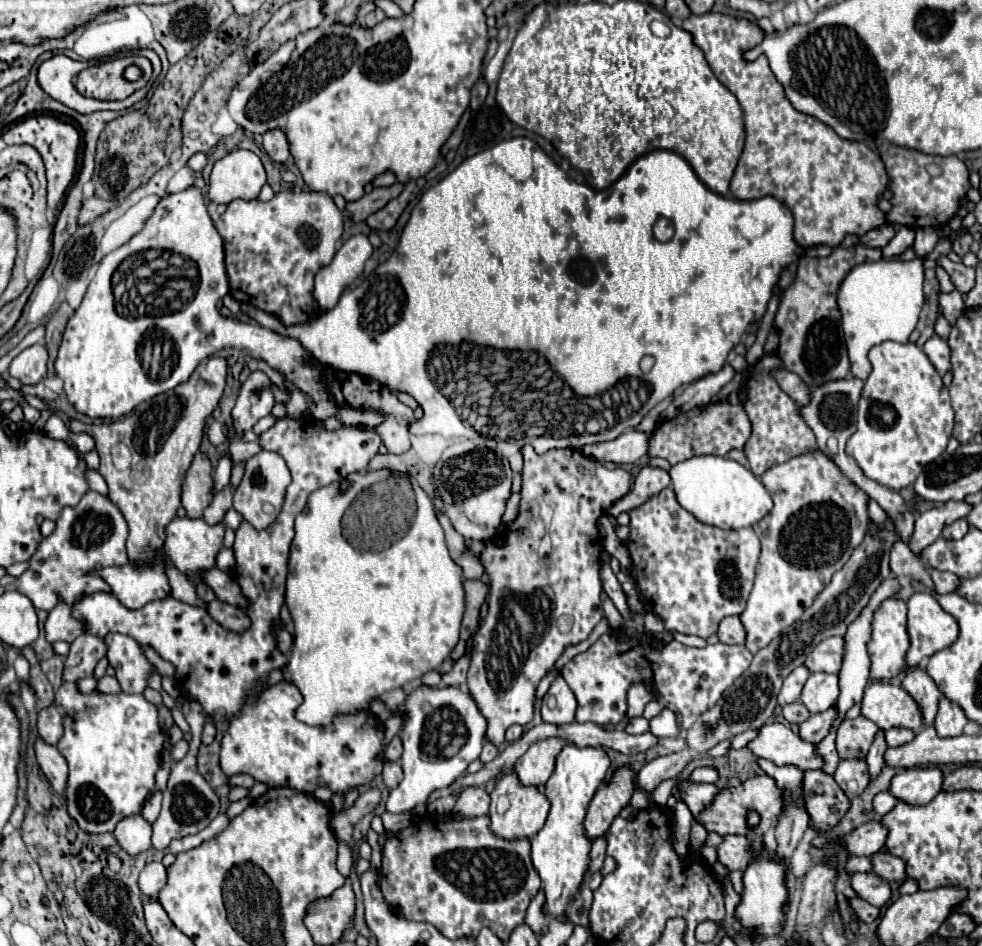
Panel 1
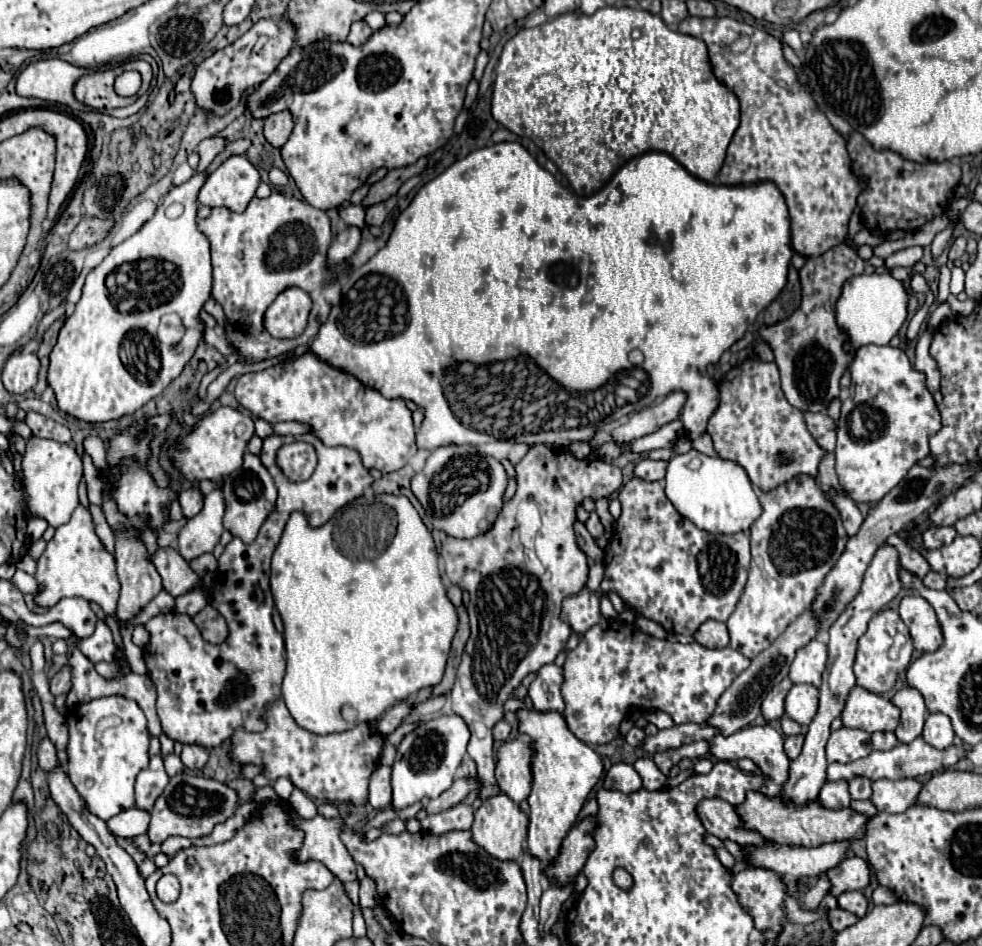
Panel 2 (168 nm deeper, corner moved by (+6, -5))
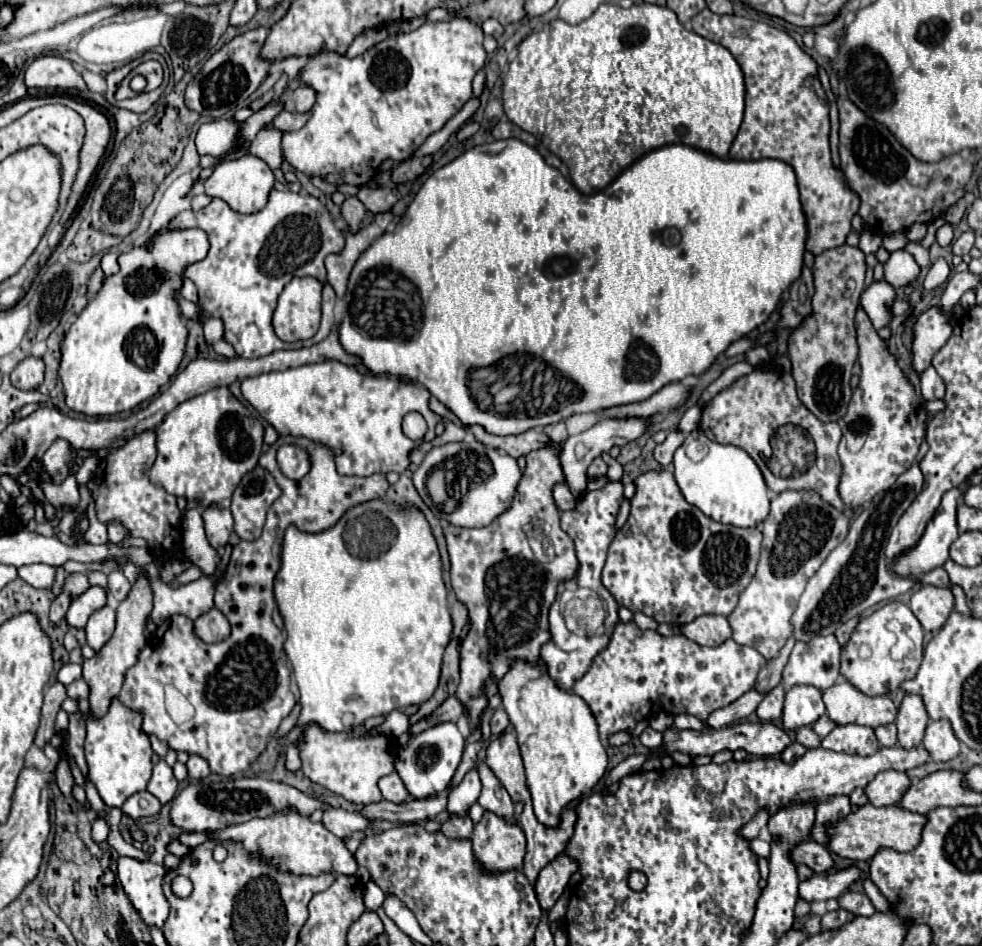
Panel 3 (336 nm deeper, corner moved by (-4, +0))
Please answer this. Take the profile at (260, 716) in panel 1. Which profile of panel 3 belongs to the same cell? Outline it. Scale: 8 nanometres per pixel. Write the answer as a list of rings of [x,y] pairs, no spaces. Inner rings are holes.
[[[307,726],[297,748],[303,762],[301,770],[311,782],[343,796],[353,804],[371,804],[375,802],[377,780],[393,772],[393,754],[397,754],[397,740],[387,738],[385,734],[373,736],[365,726],[355,726],[347,732],[335,734],[325,732],[321,726]]]

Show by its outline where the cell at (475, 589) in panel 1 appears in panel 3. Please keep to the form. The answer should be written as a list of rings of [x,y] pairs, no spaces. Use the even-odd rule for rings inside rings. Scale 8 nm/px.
[[[453,638],[445,650],[445,656],[443,656],[443,670],[441,670],[441,682],[439,682],[439,688],[435,690],[435,694],[421,704],[419,712],[411,716],[411,724],[415,724],[417,720],[429,716],[443,700],[447,700],[449,696],[455,694],[457,690],[457,684],[459,684],[459,662],[461,662],[461,656],[459,656],[459,646],[461,646],[461,640],[459,638]]]

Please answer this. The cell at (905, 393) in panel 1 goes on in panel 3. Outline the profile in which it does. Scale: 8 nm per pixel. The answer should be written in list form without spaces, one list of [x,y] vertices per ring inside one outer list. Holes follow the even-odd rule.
[[[857,310],[857,340],[859,340],[859,364],[861,380],[853,390],[853,400],[847,410],[847,420],[867,426],[867,440],[859,452],[849,452],[845,440],[839,444],[839,458],[843,464],[839,492],[841,498],[851,506],[863,506],[885,488],[891,488],[899,474],[903,474],[917,458],[921,442],[927,434],[927,418],[923,396],[915,390],[909,376],[899,368],[897,356],[889,352],[885,340],[877,334],[865,312]]]

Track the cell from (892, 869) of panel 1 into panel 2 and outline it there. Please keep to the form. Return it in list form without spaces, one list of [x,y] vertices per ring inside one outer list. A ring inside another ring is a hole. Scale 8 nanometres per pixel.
[[[859,857],[843,859],[835,869],[829,869],[825,873],[825,877],[831,883],[829,895],[839,897],[845,891],[865,889],[869,885],[869,875],[871,875],[871,869],[869,869],[867,861],[863,861]]]

